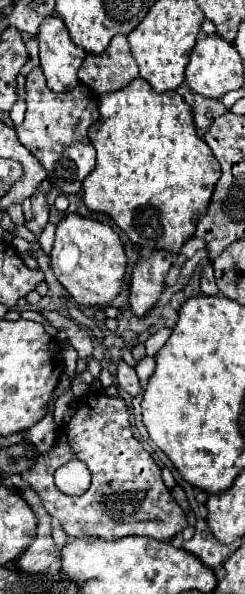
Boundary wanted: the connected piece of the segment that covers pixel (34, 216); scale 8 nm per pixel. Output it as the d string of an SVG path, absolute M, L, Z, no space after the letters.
M43 183L33 197L23 201L23 211L25 211L25 219L27 219L25 227L35 235L41 235L41 231L45 229L45 225L49 221L49 207L45 201L45 193L47 193L47 185Z

